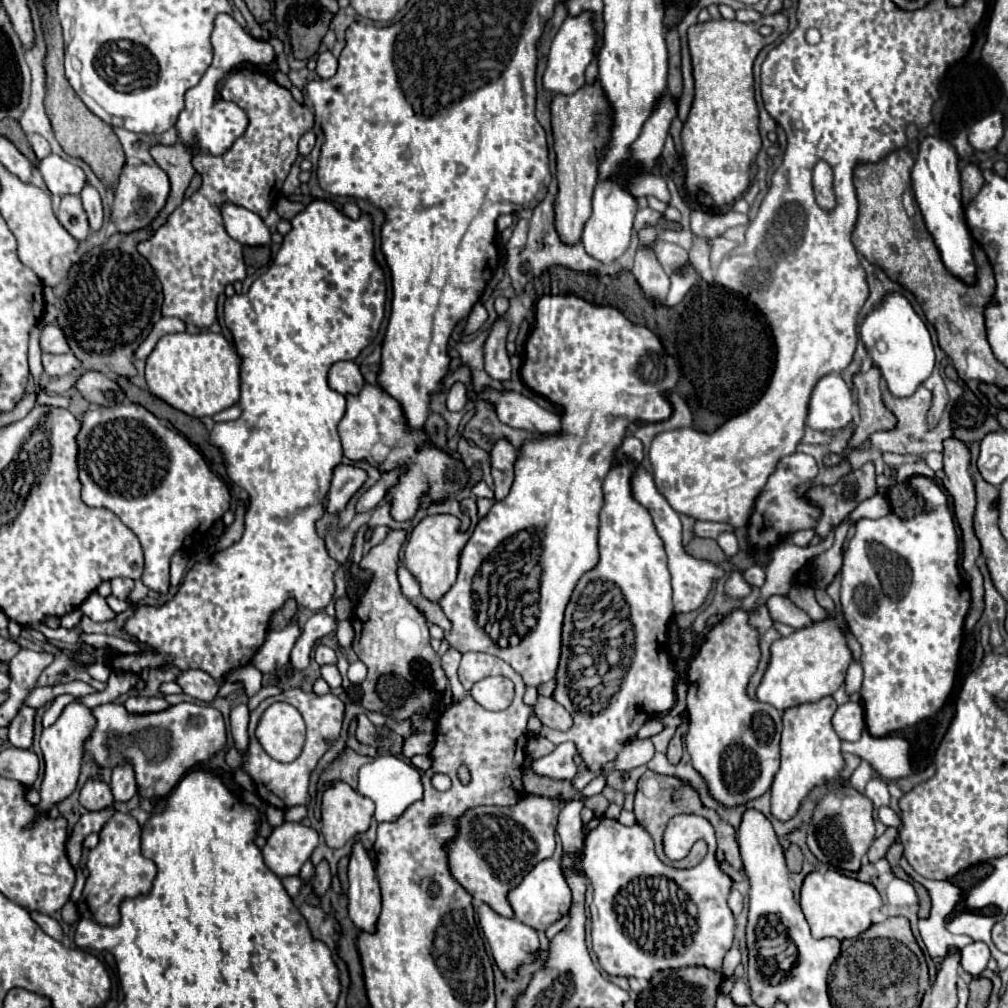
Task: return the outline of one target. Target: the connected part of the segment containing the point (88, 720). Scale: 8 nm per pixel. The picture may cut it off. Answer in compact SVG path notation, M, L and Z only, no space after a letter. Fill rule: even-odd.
M73 702L63 710L63 714L57 718L57 722L53 726L43 730L39 744L41 744L41 750L43 750L45 774L43 774L43 782L41 782L41 788L39 788L41 800L39 800L39 804L35 804L37 818L47 816L53 806L57 806L65 798L69 798L73 794L73 790L77 788L79 768L81 768L81 762L83 762L83 740L91 734L93 726L95 726L95 718L91 718L91 710L83 704Z

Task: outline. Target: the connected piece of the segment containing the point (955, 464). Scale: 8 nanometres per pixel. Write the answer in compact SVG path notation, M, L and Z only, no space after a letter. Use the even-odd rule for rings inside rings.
M947 438L943 442L943 456L945 456L945 478L943 478L943 488L945 492L951 496L953 500L953 512L955 512L955 518L957 518L957 524L961 528L961 540L963 540L963 560L961 560L961 566L965 570L965 574L969 574L971 582L969 582L969 588L971 588L971 610L967 614L967 620L965 620L965 630L971 630L974 628L975 622L979 620L981 612L983 612L983 576L975 564L977 556L979 556L979 540L973 532L973 510L975 510L975 488L973 488L973 478L969 474L969 448L965 442L957 440L957 438Z

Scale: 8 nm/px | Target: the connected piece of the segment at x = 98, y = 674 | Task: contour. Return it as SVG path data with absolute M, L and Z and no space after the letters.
M95 663L87 669L88 674L95 680L107 682L110 675L110 669L104 664Z

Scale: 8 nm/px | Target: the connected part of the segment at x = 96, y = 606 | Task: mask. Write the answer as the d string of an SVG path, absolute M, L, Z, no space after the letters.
M93 592L83 604L89 604L89 618L99 618L99 620L109 620L115 614L111 612L111 608L107 606L105 598L99 592Z

